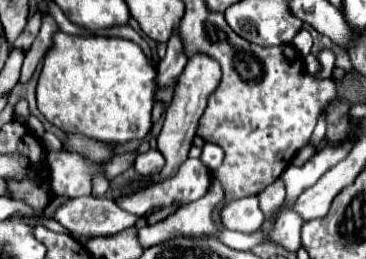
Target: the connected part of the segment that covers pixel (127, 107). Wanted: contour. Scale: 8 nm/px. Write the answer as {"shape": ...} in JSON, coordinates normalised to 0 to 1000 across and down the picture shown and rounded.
{"shape":[[[175,124],[148,131],[148,170],[131,193],[115,255],[115,286],[98,340],[104,425],[186,517],[230,517],[284,556],[339,564],[383,548],[415,510],[415,409],[421,363],[432,355],[426,247],[377,185],[377,170],[339,147],[279,147],[279,139],[186,139]]]}

